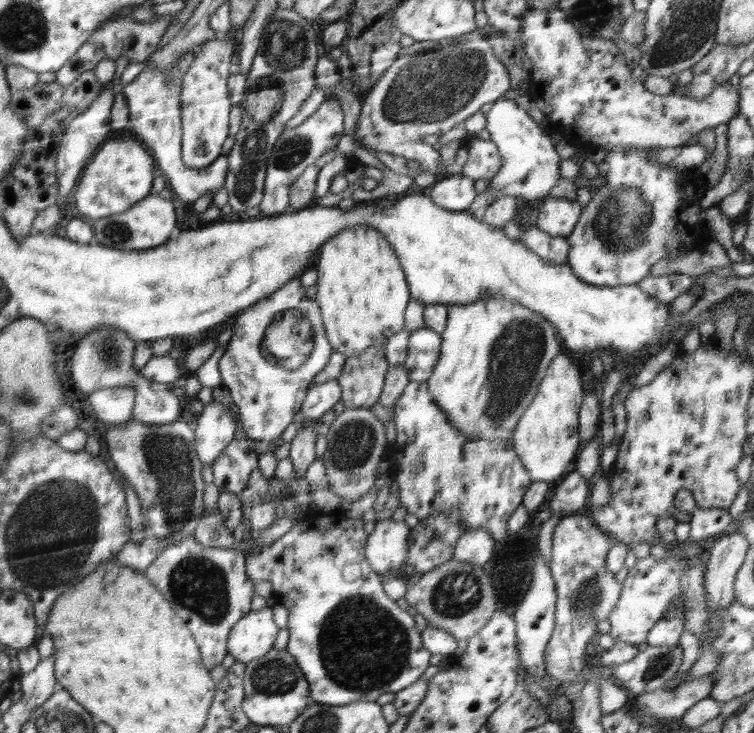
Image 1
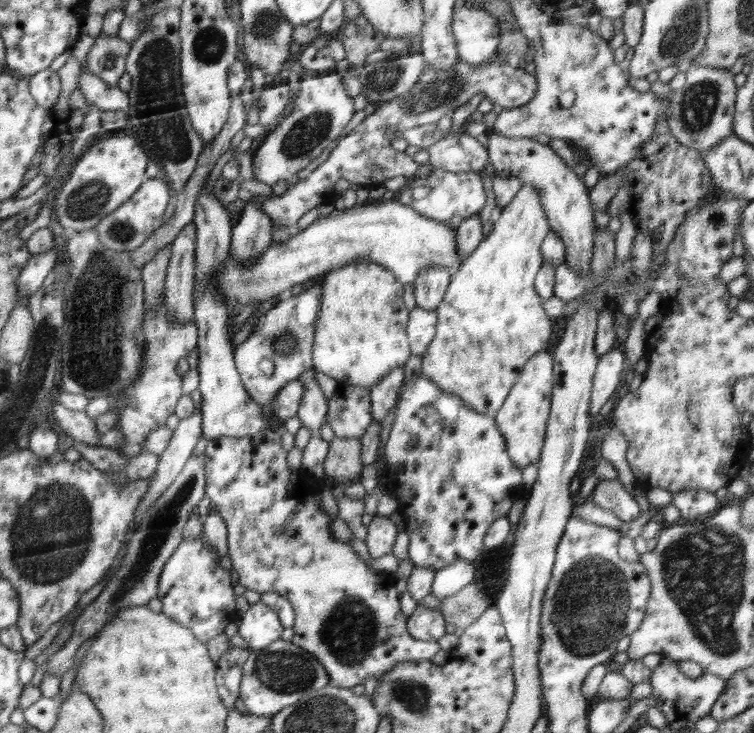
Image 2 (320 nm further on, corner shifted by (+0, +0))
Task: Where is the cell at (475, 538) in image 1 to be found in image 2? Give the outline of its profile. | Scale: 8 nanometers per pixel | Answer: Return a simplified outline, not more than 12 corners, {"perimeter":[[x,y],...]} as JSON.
{"perimeter":[[459,559],[436,571],[431,593],[438,602],[462,591],[476,562]]}

